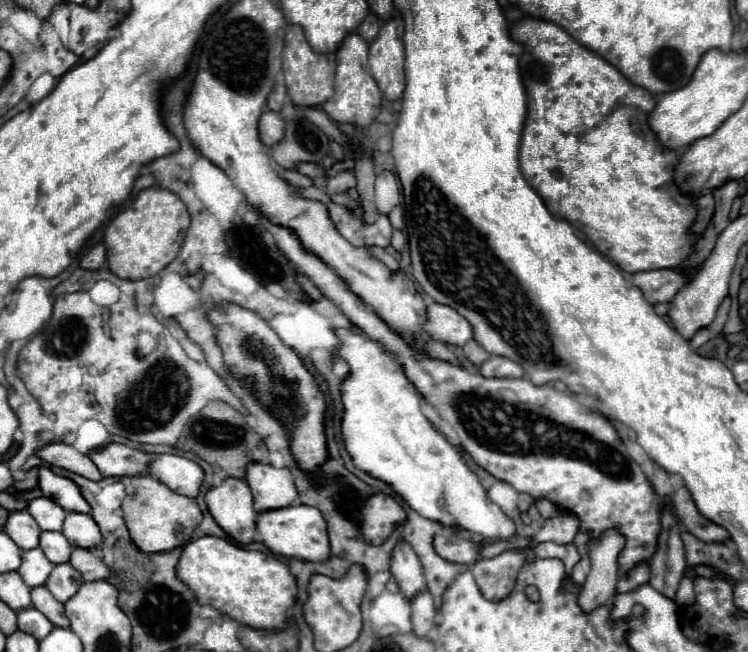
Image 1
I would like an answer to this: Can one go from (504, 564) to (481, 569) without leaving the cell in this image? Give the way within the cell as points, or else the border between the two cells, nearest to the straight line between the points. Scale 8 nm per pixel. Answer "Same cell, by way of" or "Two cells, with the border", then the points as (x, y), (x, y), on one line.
Same cell, by way of (491, 565)

